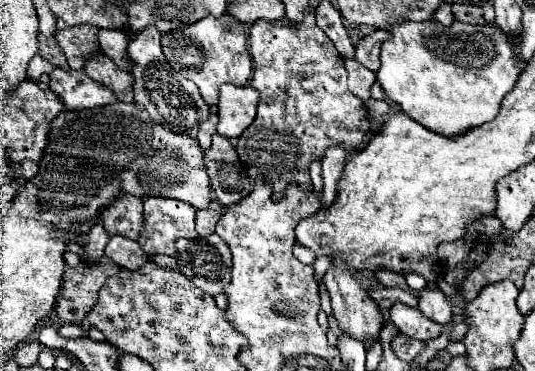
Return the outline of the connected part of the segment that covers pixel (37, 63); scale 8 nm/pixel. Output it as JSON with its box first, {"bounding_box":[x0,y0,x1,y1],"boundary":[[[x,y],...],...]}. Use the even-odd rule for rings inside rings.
{"bounding_box":[27,54,55,80],"boundary":[[[39,54],[29,62],[29,70],[27,70],[27,78],[31,78],[31,80],[39,80],[41,78],[41,74],[51,74],[51,70],[53,70],[55,66],[53,64],[45,64],[45,58],[41,58]]]}

